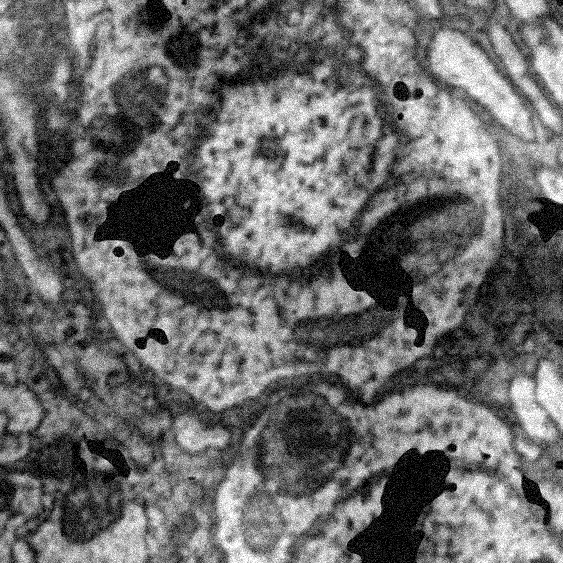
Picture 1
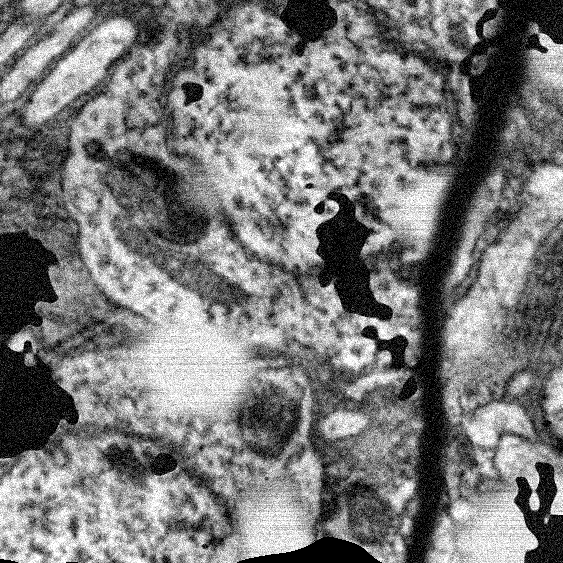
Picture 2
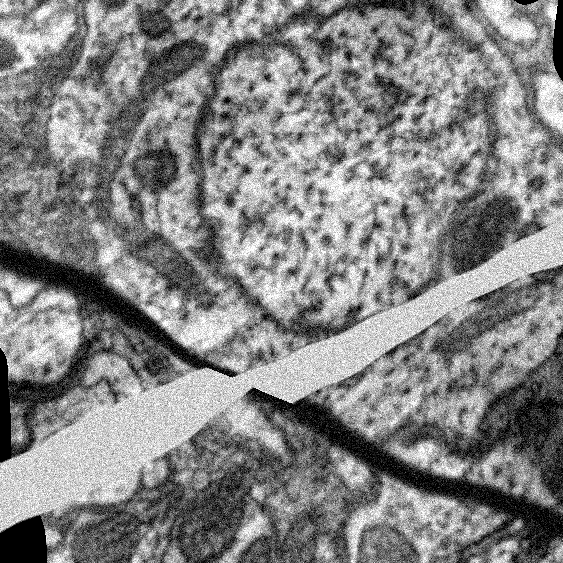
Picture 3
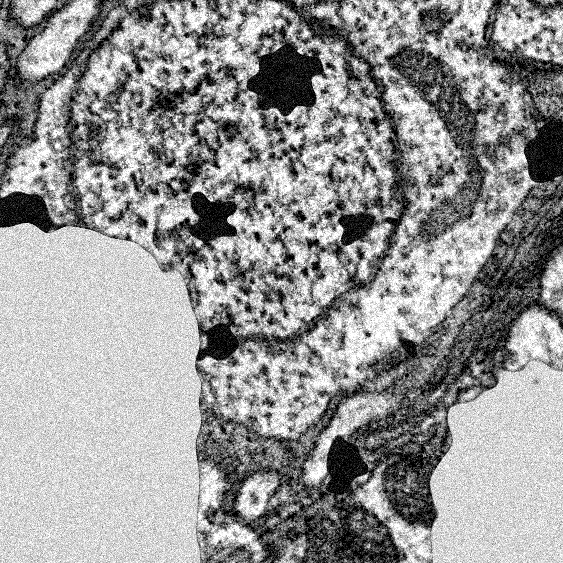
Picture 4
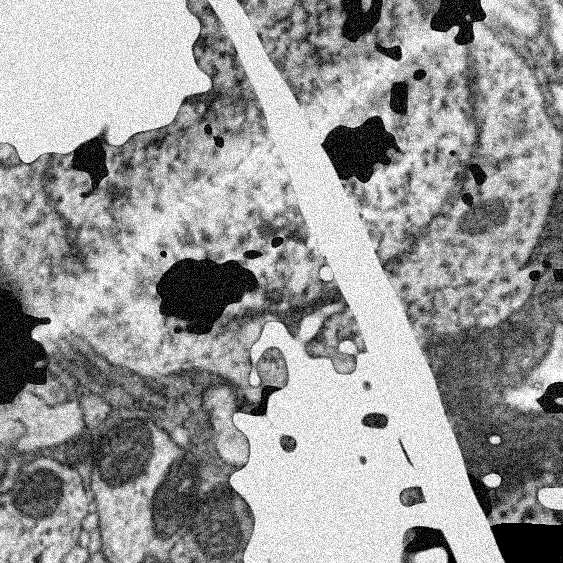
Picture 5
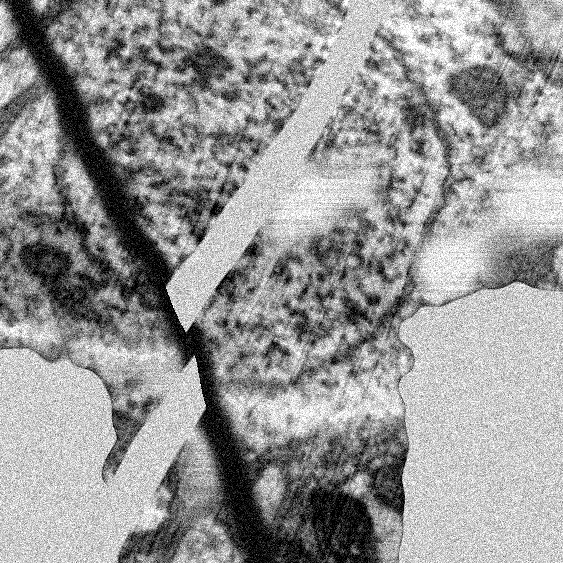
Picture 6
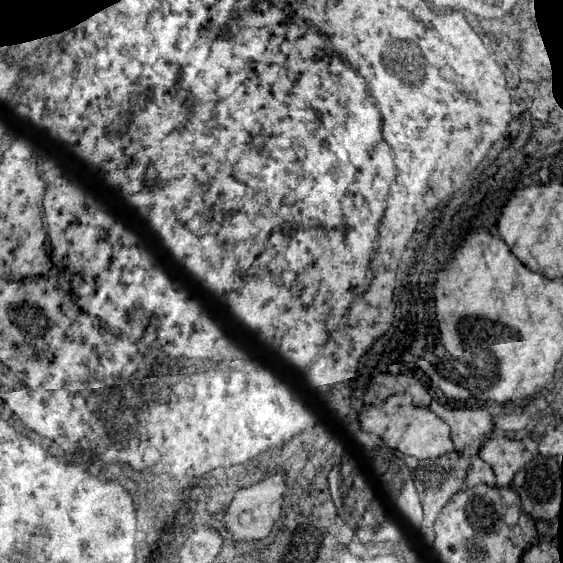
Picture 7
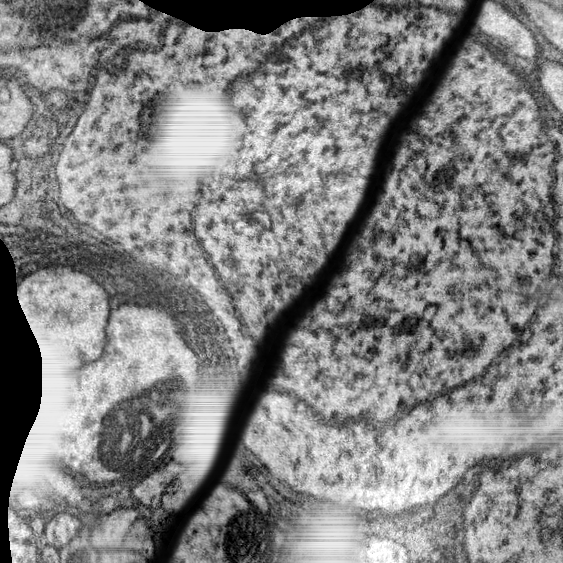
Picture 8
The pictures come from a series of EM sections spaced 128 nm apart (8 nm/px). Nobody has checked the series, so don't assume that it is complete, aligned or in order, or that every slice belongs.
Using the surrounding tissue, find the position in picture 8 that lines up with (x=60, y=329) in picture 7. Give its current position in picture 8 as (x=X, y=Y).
(x=548, y=333)

